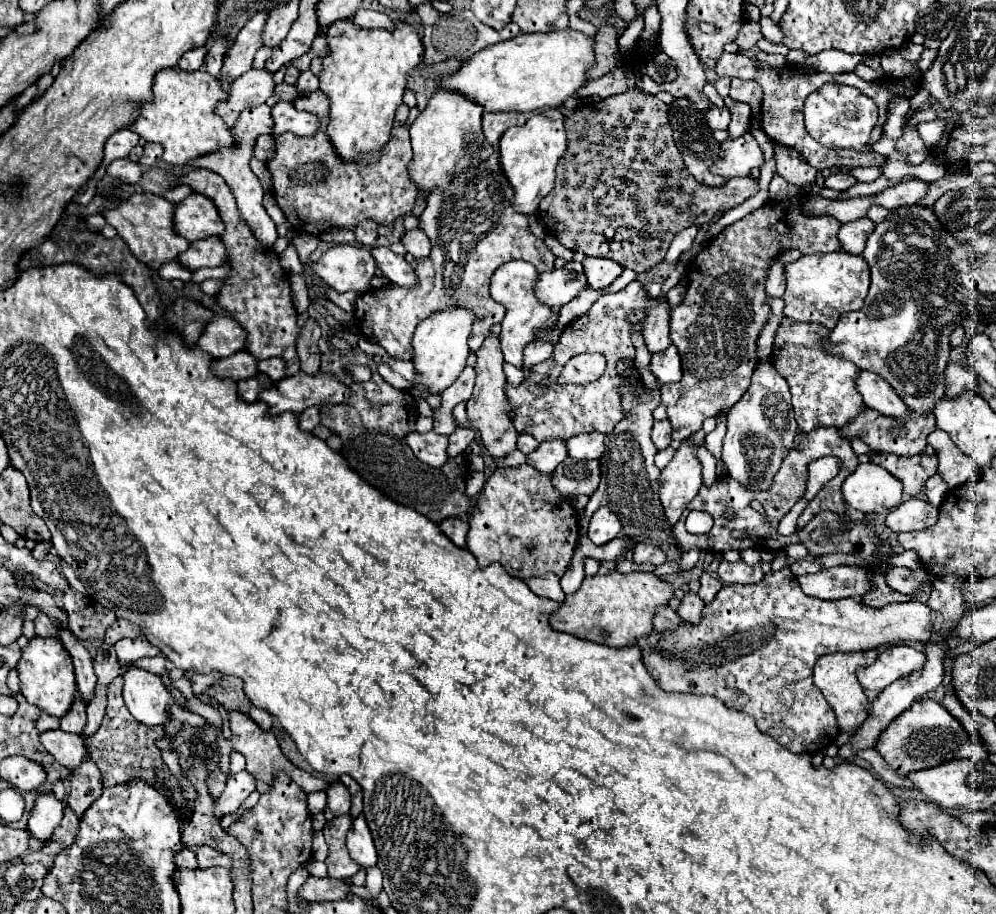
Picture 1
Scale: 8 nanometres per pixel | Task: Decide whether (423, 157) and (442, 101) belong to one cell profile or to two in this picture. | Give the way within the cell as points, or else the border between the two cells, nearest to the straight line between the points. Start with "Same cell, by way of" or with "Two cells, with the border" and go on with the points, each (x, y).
Same cell, by way of (437, 132)

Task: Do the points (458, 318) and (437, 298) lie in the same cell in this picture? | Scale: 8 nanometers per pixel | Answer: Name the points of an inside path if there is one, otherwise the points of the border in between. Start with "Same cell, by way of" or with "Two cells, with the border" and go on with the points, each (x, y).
Two cells, with the border (410, 360), (412, 356), (411, 338), (417, 324), (451, 306), (466, 308), (474, 312), (474, 324), (472, 334), (470, 335), (470, 350)

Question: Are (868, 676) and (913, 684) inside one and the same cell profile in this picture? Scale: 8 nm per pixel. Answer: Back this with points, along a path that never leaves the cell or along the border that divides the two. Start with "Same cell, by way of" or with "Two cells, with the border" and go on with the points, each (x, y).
Two cells, with the border (880, 692), (884, 691), (894, 681), (906, 678), (906, 675), (915, 674), (916, 671), (921, 671), (922, 667), (925, 667), (926, 660)

